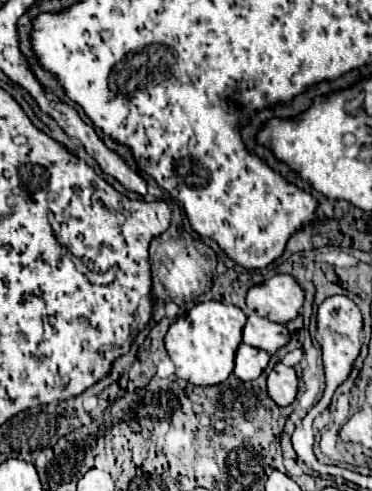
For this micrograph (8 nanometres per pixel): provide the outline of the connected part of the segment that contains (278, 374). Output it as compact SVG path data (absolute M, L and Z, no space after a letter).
M277 362L267 376L267 392L277 406L289 406L297 396L297 374L293 368Z

